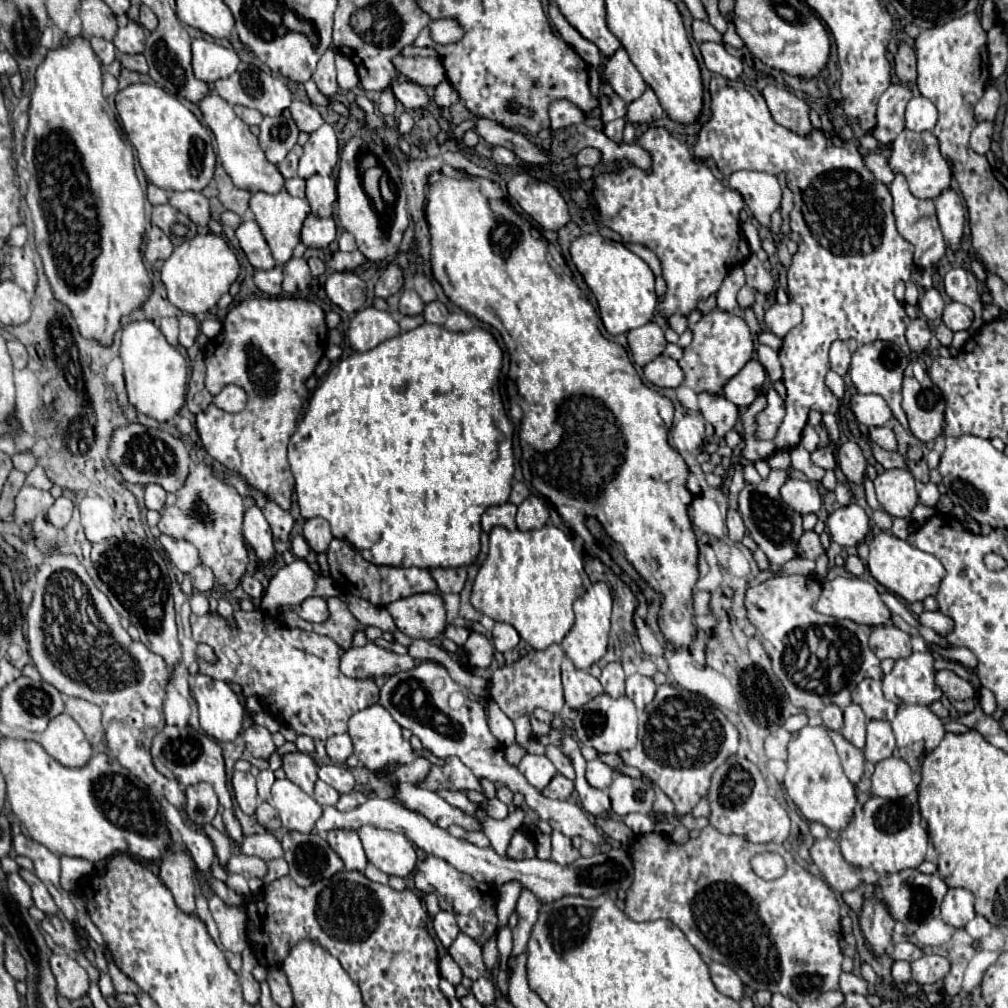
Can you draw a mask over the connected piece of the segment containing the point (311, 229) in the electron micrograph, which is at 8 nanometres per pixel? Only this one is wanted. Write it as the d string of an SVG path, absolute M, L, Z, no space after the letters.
M308 215L302 227L302 243L312 249L324 249L336 239L336 223L334 219L322 219L316 215Z

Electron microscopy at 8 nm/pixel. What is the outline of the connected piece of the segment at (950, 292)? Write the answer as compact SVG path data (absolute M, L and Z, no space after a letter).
M950 269L944 277L944 287L946 287L946 295L952 301L964 303L974 311L973 325L968 330L971 336L974 335L972 332L978 332L982 327L981 324L984 324L983 304L974 273L968 269Z

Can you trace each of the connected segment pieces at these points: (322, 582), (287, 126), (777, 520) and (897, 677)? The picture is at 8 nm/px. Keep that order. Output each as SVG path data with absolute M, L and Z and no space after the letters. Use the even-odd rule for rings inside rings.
M296 559L290 565L284 565L270 581L270 587L266 589L262 597L262 609L270 615L276 613L278 607L290 605L296 607L308 597L334 597L340 595L340 591L334 587L332 579L322 577L316 573L308 561Z
M284 113L278 117L264 117L264 121L260 123L258 139L260 139L260 147L264 149L268 161L278 165L296 145L298 133L300 131L294 119L290 117L290 113Z
M772 469L772 479L764 479L758 485L746 485L738 495L738 511L744 519L744 525L750 537L758 543L758 547L766 553L772 565L784 565L786 561L798 557L796 541L802 535L802 517L784 505L780 499L780 487L790 479L788 469ZM784 505L784 511L782 511Z
M912 653L906 659L898 659L894 663L894 669L884 675L882 679L882 691L888 701L894 701L896 705L930 705L942 697L940 687L934 683L934 659L930 653Z

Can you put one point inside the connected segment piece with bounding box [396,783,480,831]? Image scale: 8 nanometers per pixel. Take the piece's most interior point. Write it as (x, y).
(431, 805)

